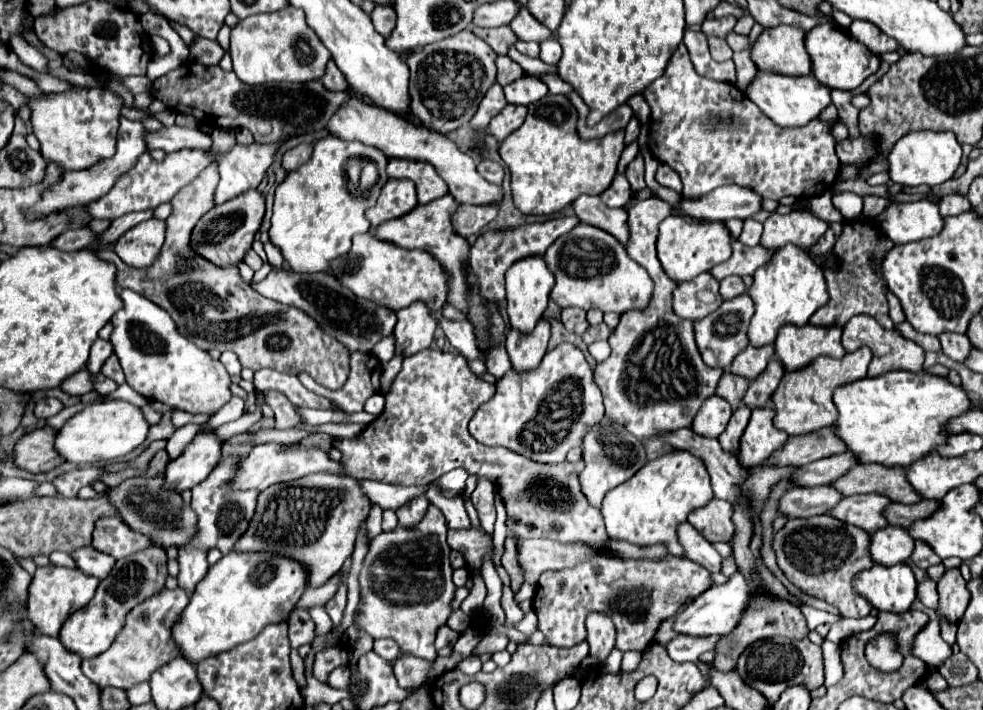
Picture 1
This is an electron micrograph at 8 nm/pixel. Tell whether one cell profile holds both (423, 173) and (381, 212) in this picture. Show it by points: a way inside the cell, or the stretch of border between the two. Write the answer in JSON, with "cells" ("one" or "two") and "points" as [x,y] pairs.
{"cells":"two","points":[[389,179],[408,179],[414,182],[418,204]]}

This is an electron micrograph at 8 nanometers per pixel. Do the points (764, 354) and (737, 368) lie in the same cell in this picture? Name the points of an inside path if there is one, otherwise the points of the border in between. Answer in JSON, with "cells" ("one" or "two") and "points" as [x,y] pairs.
{"cells":"one","points":[[747,371]]}

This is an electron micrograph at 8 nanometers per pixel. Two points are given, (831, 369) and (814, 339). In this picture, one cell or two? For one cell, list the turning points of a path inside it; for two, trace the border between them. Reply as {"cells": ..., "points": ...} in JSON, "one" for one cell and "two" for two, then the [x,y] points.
{"cells":"two","points":[[785,372],[802,371],[802,368],[809,367],[810,364],[814,363],[814,360],[817,360],[822,356],[833,359],[842,359],[847,353]]}

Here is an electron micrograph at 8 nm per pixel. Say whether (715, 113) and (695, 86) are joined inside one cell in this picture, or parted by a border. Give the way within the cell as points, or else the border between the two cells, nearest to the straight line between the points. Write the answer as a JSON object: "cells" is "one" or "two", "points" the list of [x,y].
{"cells":"one","points":[[687,102]]}

